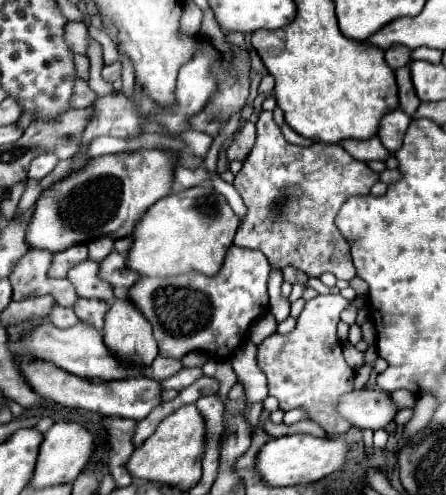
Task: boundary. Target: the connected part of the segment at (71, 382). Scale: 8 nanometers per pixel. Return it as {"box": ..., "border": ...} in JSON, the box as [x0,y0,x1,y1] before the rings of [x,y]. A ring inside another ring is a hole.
{"box":[16,358,162,420],"border":[[[16,358],[26,380],[32,384],[32,388],[36,388],[36,392],[40,392],[40,396],[68,406],[68,408],[82,408],[82,410],[90,410],[90,412],[98,412],[102,416],[118,416],[118,418],[130,418],[130,420],[144,420],[160,402],[160,394],[162,394],[162,386],[158,380],[138,374],[138,376],[128,376],[124,380],[112,380],[112,382],[104,382],[104,380],[88,380],[88,378],[80,378],[80,376],[72,376],[48,362],[38,362],[38,360],[20,360]]]}

